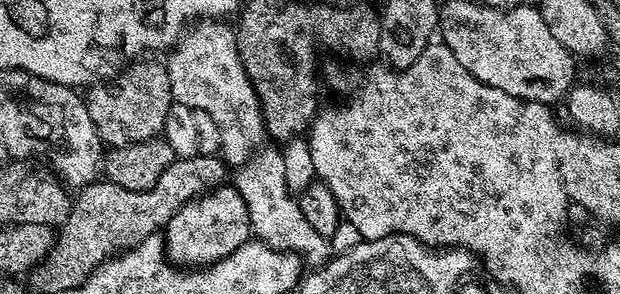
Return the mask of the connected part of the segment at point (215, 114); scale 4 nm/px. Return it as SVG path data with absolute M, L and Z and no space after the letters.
M204 17L193 22L177 39L175 47L167 52L166 66L173 100L179 106L181 103L184 107L193 107L193 112L204 112L208 115L212 125L218 127L220 151L225 164L244 163L249 158L248 168L237 173L234 186L246 201L253 232L272 231L272 227L281 227L284 233L288 233L291 232L292 227L303 228L305 220L300 211L300 204L287 189L283 150L279 146L276 146L277 148L260 147L264 139L266 140L264 108L260 106L260 97L256 93L256 87L252 84L252 78L248 76L244 63L240 60L233 24L216 17Z

